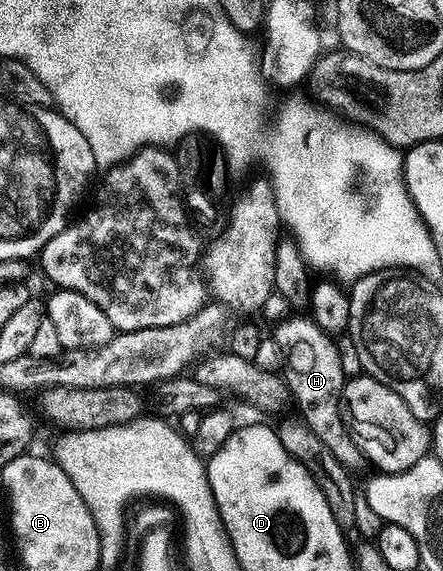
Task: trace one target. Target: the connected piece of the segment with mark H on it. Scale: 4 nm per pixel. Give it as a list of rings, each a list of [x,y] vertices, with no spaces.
[[[290,316],[284,319],[274,327],[273,337],[277,345],[283,349],[285,381],[291,390],[292,399],[296,403],[299,401],[298,417],[303,425],[329,448],[347,471],[356,472],[362,466],[366,467],[367,457],[361,452],[361,448],[357,448],[353,436],[349,436],[339,411],[339,397],[343,391],[345,375],[341,368],[341,356],[336,339],[324,332],[310,316]]]

